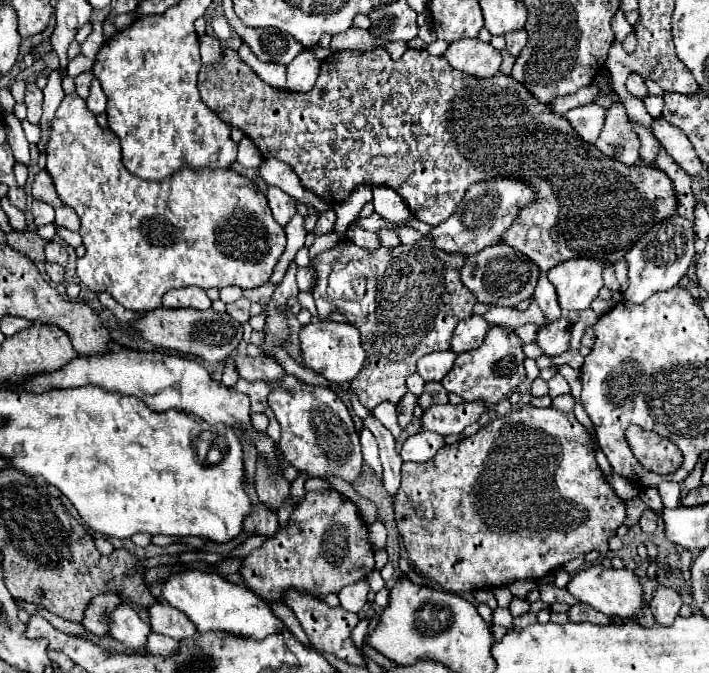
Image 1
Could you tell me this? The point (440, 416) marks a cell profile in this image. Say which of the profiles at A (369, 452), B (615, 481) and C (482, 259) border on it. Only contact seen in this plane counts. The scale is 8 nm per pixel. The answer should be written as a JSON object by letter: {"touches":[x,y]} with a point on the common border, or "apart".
{"A":"apart","B":"apart","C":"apart"}

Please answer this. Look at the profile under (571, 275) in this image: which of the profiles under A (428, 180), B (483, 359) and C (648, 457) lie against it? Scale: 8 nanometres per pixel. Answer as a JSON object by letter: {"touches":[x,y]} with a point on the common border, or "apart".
{"A":{"touches":[578,258]},"B":"apart","C":"apart"}

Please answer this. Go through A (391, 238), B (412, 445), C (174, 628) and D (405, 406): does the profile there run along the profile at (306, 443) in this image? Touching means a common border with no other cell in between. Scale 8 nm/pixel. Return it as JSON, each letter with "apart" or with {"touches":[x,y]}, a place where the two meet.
{"A":"apart","B":"apart","C":"apart","D":"apart"}

